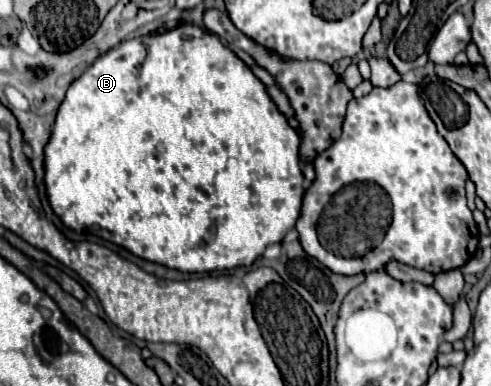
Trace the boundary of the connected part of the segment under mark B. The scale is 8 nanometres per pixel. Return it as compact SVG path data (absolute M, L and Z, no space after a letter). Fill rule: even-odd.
M182 22L166 32L148 32L134 36L102 54L86 72L76 78L58 110L52 138L46 146L46 190L54 212L62 222L76 232L92 232L100 238L124 246L132 254L176 268L180 272L212 272L228 270L236 266L250 266L270 244L282 242L282 238L294 228L302 198L304 198L304 174L300 168L300 136L288 124L286 116L272 102L266 86L254 76L254 72L224 44L216 34L206 32L194 22Z

